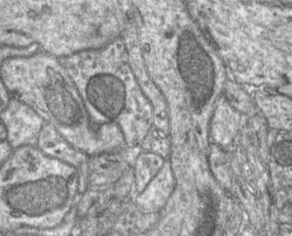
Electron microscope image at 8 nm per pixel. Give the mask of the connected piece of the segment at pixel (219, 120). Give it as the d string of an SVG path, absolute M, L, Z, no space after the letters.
M220 97L210 121L209 133L213 144L222 149L236 145L236 138L241 129L242 114L229 102Z

